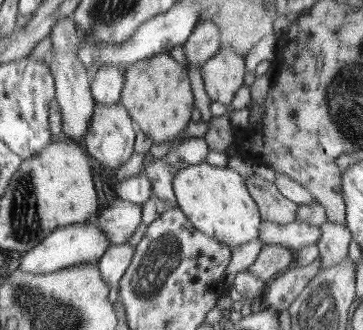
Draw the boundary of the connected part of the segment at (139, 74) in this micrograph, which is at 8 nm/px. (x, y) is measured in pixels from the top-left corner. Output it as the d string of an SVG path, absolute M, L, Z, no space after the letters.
M166 52L131 65L124 78L121 102L131 112L140 130L156 144L175 141L189 123L194 102L186 68Z

